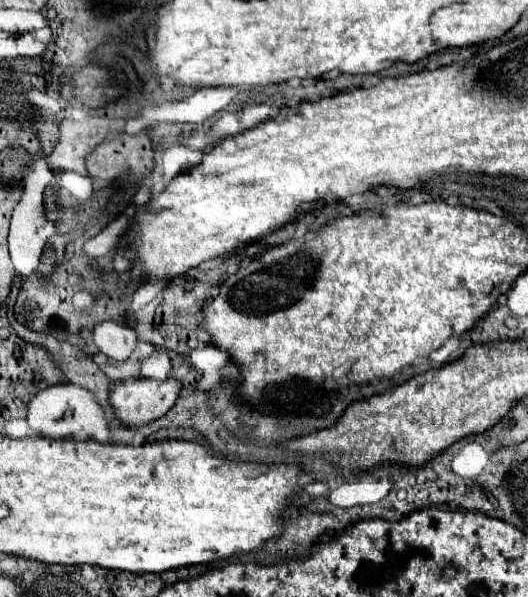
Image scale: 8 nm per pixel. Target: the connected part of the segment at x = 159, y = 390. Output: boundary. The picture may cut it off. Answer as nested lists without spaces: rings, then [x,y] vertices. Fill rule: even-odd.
[[[137,378],[125,384],[115,384],[111,392],[111,404],[121,422],[127,426],[141,426],[165,416],[167,410],[177,402],[181,390],[181,382],[173,378]]]

